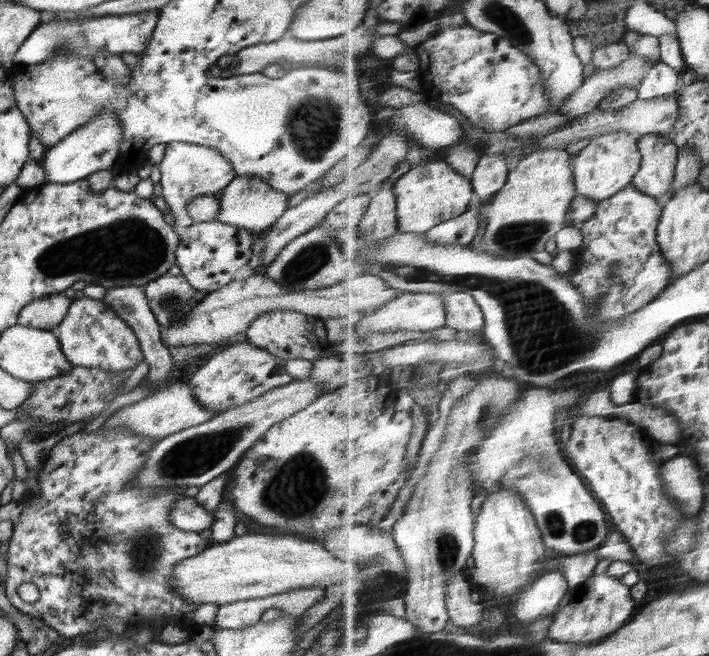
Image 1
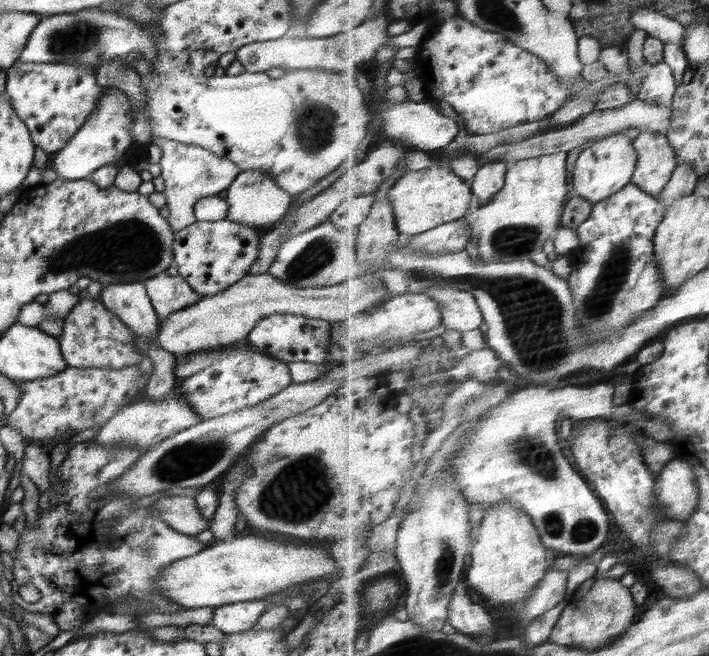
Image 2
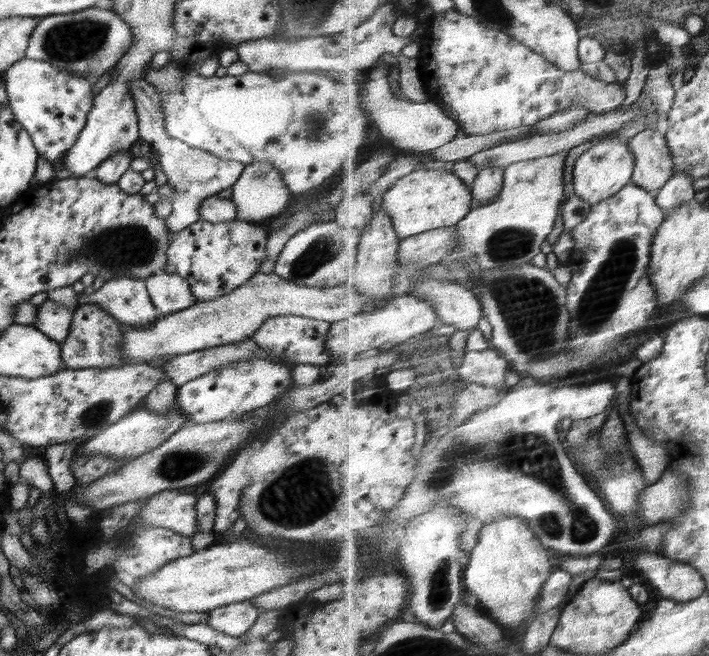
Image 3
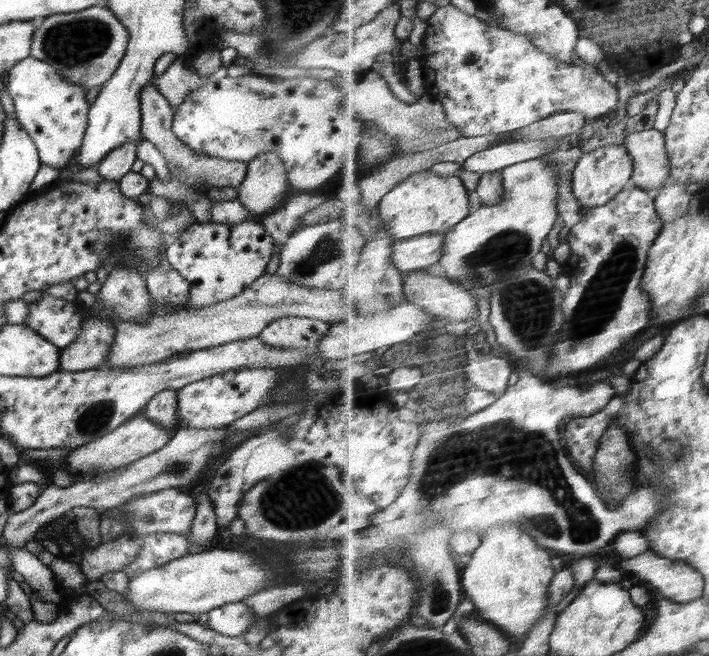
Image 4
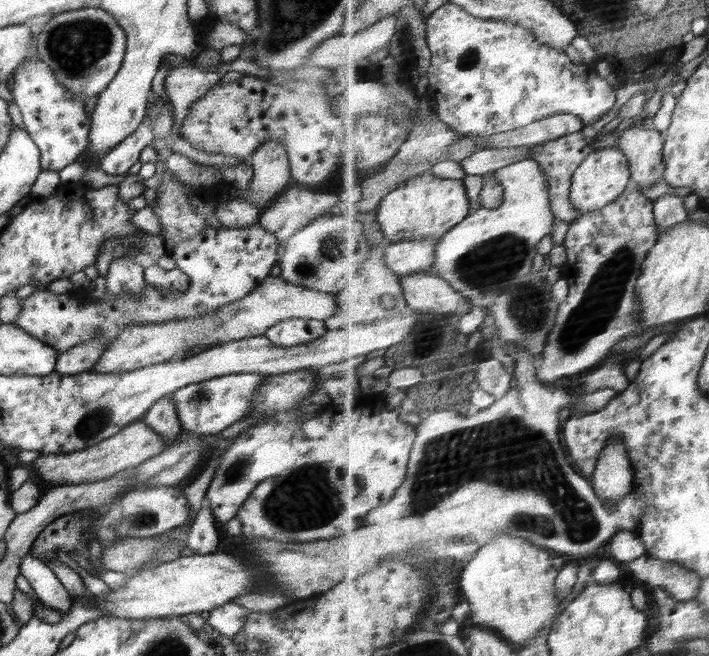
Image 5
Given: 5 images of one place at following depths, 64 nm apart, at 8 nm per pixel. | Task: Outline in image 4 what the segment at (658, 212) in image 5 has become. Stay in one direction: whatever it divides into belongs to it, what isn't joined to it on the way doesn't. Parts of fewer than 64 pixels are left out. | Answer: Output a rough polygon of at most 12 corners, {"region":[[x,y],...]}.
{"region":[[669,182],[657,196],[660,218],[668,224],[686,216],[692,196],[688,183]]}

